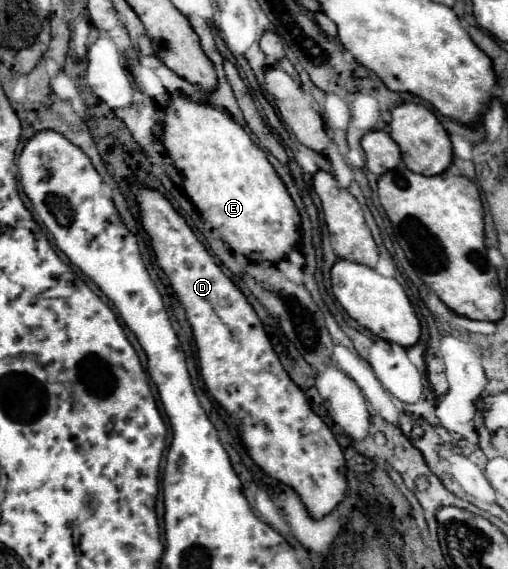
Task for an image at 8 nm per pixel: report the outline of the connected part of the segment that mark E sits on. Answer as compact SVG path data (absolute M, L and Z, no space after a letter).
M184 94L168 98L162 106L160 140L184 178L186 196L194 202L213 236L255 262L274 264L296 246L300 214L284 182L266 154L226 112L194 102Z

